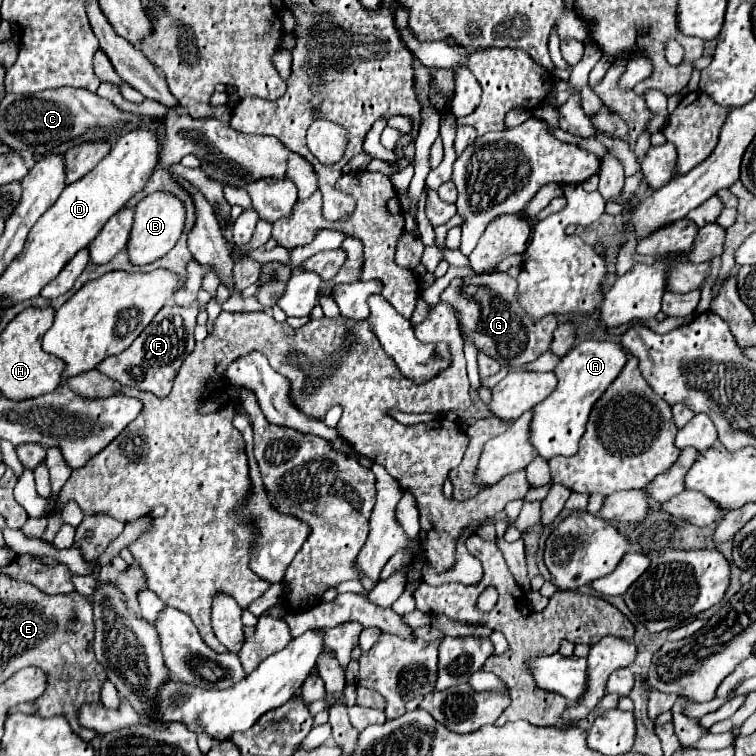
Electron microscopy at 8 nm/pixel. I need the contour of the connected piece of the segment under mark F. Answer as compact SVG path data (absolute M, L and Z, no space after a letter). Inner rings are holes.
M165 304L157 316L151 320L151 324L135 338L135 342L123 350L119 356L105 358L97 370L105 372L113 380L119 380L123 386L133 386L137 390L153 392L155 396L167 396L171 392L171 384L185 362L185 356L193 352L195 338L193 328L197 320L197 306L181 308L177 304Z

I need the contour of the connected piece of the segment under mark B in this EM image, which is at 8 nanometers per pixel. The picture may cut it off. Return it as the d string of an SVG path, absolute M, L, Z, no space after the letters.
M155 192L155 194L149 194L147 198L143 198L135 206L135 220L133 220L133 228L131 228L129 242L127 242L127 252L129 252L131 264L143 266L143 264L151 264L151 262L163 258L177 244L177 240L183 232L183 226L185 226L185 208L183 208L183 202L177 200L173 194Z

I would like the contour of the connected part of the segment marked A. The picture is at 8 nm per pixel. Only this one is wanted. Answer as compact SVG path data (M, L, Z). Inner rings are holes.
M597 340L579 342L565 358L559 360L557 368L553 370L557 376L557 388L553 390L553 394L549 394L543 402L539 402L533 408L529 442L541 458L549 462L553 456L573 456L577 452L593 404L617 378L625 362L627 352L619 344Z

